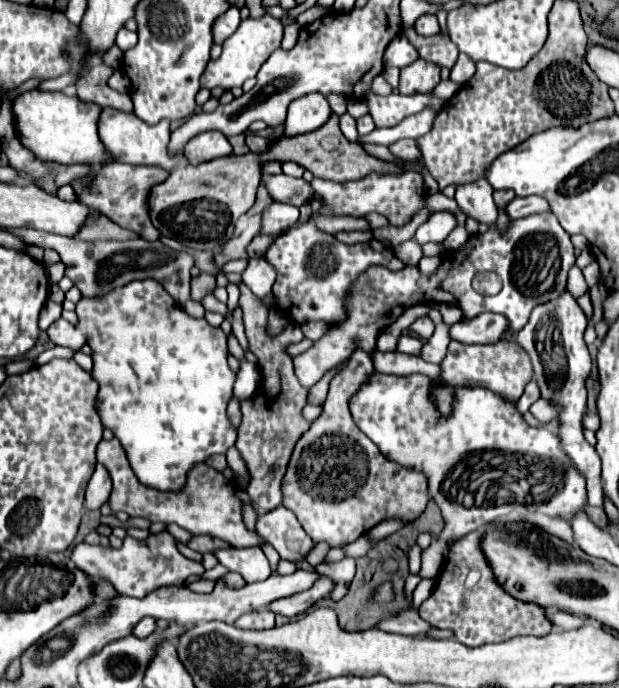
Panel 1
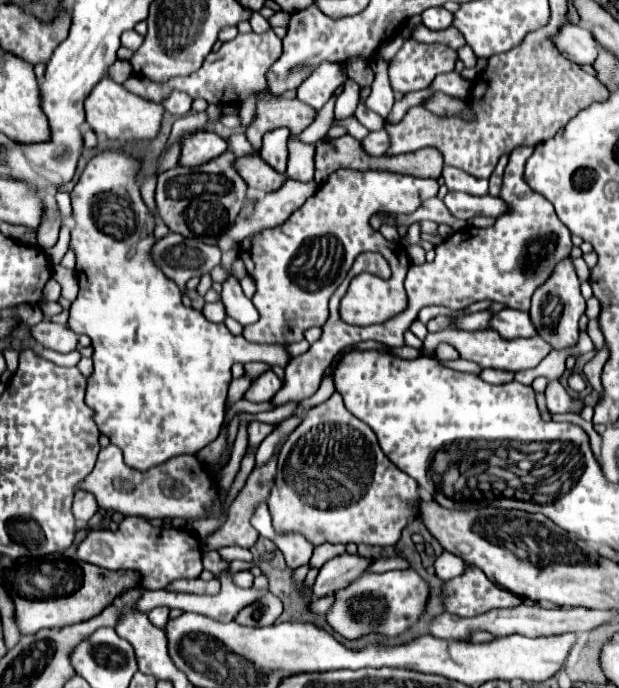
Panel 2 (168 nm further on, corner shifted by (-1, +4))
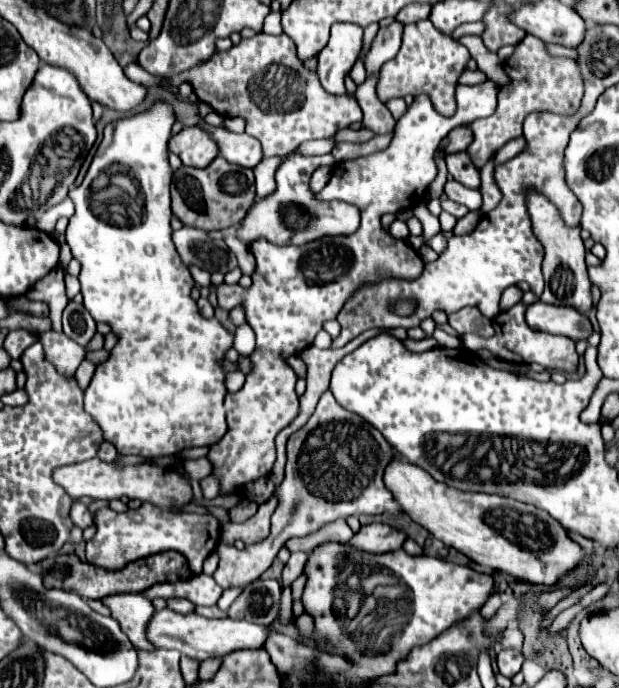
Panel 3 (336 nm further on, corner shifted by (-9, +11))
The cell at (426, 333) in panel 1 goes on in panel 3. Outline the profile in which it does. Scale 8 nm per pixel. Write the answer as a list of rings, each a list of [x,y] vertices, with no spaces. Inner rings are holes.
[[[464,307],[452,315],[448,315],[448,323],[460,333],[476,333],[480,337],[492,337],[494,327],[492,321],[486,319],[476,307]]]

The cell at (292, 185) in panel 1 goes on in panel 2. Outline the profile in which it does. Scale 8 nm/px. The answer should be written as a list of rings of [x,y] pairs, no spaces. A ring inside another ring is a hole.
[[[246,156],[236,160],[236,170],[246,180],[250,188],[262,190],[262,192],[276,192],[284,186],[288,180],[286,174],[276,172],[272,166],[268,166],[260,156]]]

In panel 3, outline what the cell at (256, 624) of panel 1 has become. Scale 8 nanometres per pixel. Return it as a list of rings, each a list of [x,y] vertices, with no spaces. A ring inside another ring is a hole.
[[[258,579],[244,587],[228,609],[228,617],[270,625],[278,619],[280,611],[280,583],[274,579]]]

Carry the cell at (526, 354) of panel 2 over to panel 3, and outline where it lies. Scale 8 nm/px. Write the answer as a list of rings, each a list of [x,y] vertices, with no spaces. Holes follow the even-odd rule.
[[[516,303],[514,307],[510,307],[508,311],[502,311],[496,319],[494,319],[494,337],[484,339],[478,335],[462,335],[462,345],[470,351],[478,351],[478,349],[488,349],[492,351],[498,359],[510,361],[510,363],[540,363],[542,367],[550,369],[550,371],[562,371],[562,373],[574,373],[578,369],[578,353],[576,353],[576,343],[570,337],[560,337],[560,335],[550,335],[550,333],[540,333],[528,327],[526,319],[526,305],[524,303]]]

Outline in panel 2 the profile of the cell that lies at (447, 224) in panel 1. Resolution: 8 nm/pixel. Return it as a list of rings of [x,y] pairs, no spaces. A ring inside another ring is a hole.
[[[448,192],[444,196],[444,204],[450,214],[458,220],[470,220],[476,216],[492,216],[498,218],[504,212],[510,212],[510,206],[494,196],[470,196],[464,192]]]

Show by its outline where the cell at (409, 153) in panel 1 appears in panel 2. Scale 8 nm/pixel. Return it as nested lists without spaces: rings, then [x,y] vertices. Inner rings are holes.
[[[384,128],[378,130],[378,132],[370,132],[362,140],[362,146],[366,148],[366,152],[370,156],[382,156],[390,148],[390,136],[388,136],[388,132],[384,132]]]

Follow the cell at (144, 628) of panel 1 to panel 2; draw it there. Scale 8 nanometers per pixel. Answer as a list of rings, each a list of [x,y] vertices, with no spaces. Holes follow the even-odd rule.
[[[156,608],[156,610],[148,612],[148,620],[150,620],[154,626],[164,628],[166,622],[168,622],[168,612],[170,612],[168,608]]]

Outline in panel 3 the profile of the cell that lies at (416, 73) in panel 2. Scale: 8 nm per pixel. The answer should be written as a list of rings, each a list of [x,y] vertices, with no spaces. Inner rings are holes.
[[[430,19],[410,23],[404,27],[402,47],[398,55],[392,61],[384,63],[380,69],[376,95],[382,103],[388,103],[390,99],[396,99],[396,97],[406,97],[406,95],[412,95],[412,97],[428,95],[434,109],[438,109],[438,113],[452,117],[456,113],[454,93],[456,93],[458,77],[466,69],[468,61],[470,61],[468,49],[458,41],[454,41],[450,35],[440,33],[430,23]]]

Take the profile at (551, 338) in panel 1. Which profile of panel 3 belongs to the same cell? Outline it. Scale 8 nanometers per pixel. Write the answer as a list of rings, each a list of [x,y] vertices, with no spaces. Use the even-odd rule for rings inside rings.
[[[528,189],[526,191],[526,207],[528,207],[528,215],[532,219],[532,231],[538,237],[538,241],[544,247],[544,293],[540,297],[540,301],[544,303],[552,303],[552,305],[572,305],[576,309],[582,309],[580,313],[586,313],[592,307],[592,299],[590,299],[590,279],[586,273],[586,263],[584,263],[584,243],[580,237],[580,225],[578,227],[570,227],[564,223],[558,207],[544,197],[542,193],[538,193],[536,189]]]

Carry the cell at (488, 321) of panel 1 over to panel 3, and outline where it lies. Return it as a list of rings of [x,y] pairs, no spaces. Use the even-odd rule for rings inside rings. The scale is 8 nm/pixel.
[[[542,301],[528,305],[526,321],[532,329],[554,333],[554,335],[564,335],[574,341],[588,339],[592,333],[590,319],[584,313],[580,313],[578,309],[548,305]]]

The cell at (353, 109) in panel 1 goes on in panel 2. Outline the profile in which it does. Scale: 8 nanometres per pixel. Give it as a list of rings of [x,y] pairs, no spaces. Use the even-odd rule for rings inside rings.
[[[378,52],[378,54],[372,58],[372,64],[370,64],[370,66],[372,66],[376,78],[374,78],[374,82],[372,82],[372,94],[368,96],[366,106],[368,106],[372,112],[376,112],[376,114],[380,114],[380,116],[384,118],[384,116],[388,116],[388,112],[390,112],[390,108],[392,108],[392,104],[394,104],[394,92],[392,92],[392,88],[390,88],[388,76],[386,76],[388,64],[382,60],[382,56],[380,56],[380,52]]]

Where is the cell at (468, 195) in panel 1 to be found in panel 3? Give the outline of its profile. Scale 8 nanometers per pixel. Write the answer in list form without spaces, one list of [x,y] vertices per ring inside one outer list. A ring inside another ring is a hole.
[[[458,151],[458,153],[448,153],[446,155],[446,165],[448,165],[448,173],[460,181],[462,185],[470,187],[470,189],[478,189],[480,187],[480,173],[474,167],[468,151]]]

